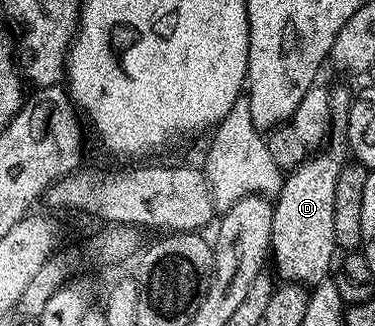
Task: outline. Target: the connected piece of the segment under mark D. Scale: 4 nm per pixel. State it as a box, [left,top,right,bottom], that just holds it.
[269,86,352,288]

